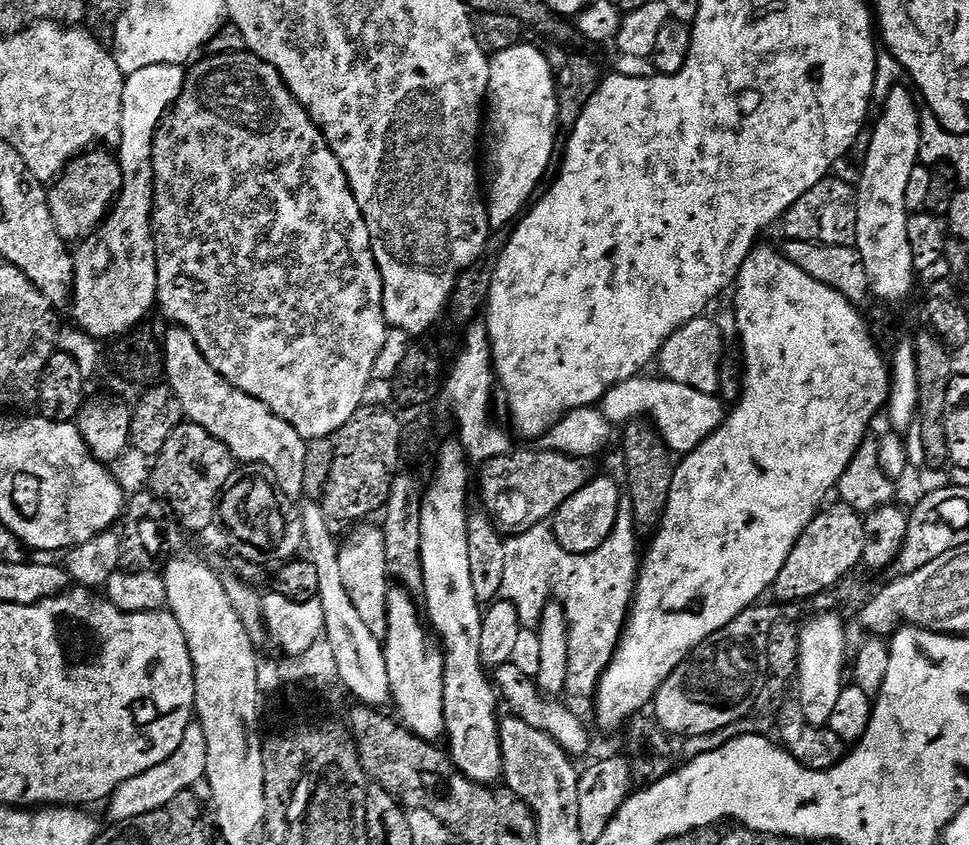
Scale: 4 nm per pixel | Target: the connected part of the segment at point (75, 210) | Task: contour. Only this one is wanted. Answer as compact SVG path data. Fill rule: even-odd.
M85 150L73 157L64 171L51 181L48 188L48 205L54 226L65 242L76 242L91 233L108 219L123 189L123 170L120 161L111 151Z

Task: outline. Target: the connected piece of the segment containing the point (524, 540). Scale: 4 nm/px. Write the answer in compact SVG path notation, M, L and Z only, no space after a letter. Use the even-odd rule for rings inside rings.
M547 523L536 524L520 533L511 535L506 542L506 566L503 567L501 593L503 599L511 600L518 610L523 627L535 629L540 623L544 605L550 598L550 587L555 583L559 571L572 560L584 560L560 546ZM549 592L549 595L548 595Z

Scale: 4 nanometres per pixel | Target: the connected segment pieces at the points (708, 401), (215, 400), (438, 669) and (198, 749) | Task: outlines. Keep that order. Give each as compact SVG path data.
M641 374L613 385L602 399L602 409L609 421L622 426L634 419L650 417L669 451L684 456L697 447L720 424L725 423L726 408L717 395L699 392L662 376L646 378Z
M172 326L169 329L169 332L163 333L162 336L166 357L166 384L181 400L185 417L191 423L202 426L210 434L214 434L214 438L218 438L218 442L225 444L237 461L267 468L276 477L277 482L283 484L284 493L292 500L299 501L306 492L304 491L304 471L308 468L309 445L298 434L298 430L294 430L290 422L286 422L281 416L272 412L272 409L266 407L261 400L238 390L229 380L221 378L214 370L214 366L206 362L202 350L198 350L194 338L185 328Z
M403 587L388 590L388 625L382 637L386 671L389 674L391 703L400 711L405 728L422 739L436 742L445 735L443 718L443 651L428 641L429 629L416 609L417 602Z
M200 723L188 724L178 750L174 750L174 754L170 754L170 758L166 758L166 762L162 762L117 786L116 791L112 793L106 804L109 814L116 819L116 822L136 820L139 816L145 816L169 804L178 794L195 789L197 787L195 784L199 780L201 783L208 774L206 770L207 749L206 734Z

